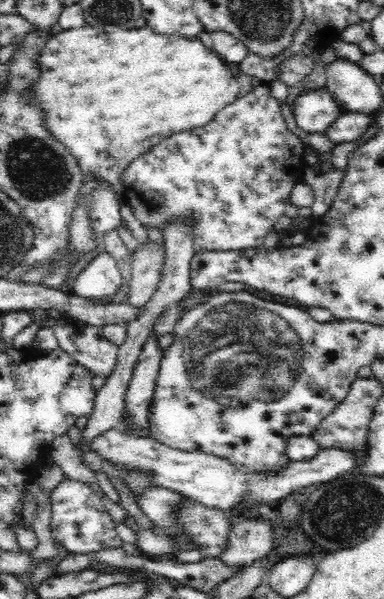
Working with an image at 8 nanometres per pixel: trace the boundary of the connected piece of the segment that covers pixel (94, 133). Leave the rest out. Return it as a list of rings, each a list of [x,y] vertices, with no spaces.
[[[86,24],[54,34],[40,53],[36,62],[42,67],[42,79],[36,83],[36,103],[48,111],[48,129],[76,156],[83,175],[94,174],[107,181],[119,206],[124,205],[122,172],[133,159],[174,133],[208,125],[216,113],[241,95],[240,86],[228,87],[234,83],[234,73],[238,75],[238,70],[230,71],[200,38],[156,33],[148,25],[106,33]]]

